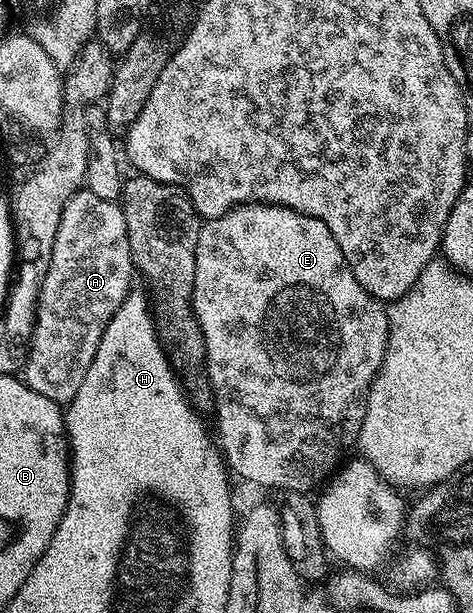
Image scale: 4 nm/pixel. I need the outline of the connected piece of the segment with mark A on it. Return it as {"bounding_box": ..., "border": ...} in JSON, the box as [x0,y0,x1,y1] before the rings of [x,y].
{"bounding_box":[22,187,134,406],"border":[[[87,187],[79,189],[62,211],[58,235],[54,235],[50,267],[40,281],[36,326],[22,370],[24,384],[38,391],[38,395],[46,395],[46,399],[50,399],[54,404],[67,406],[68,402],[74,399],[74,395],[78,395],[78,387],[82,387],[82,379],[86,379],[90,363],[94,363],[98,343],[102,343],[102,335],[114,311],[118,311],[118,307],[133,288],[132,277],[134,278],[134,266],[123,208],[115,201],[99,198]]]}

